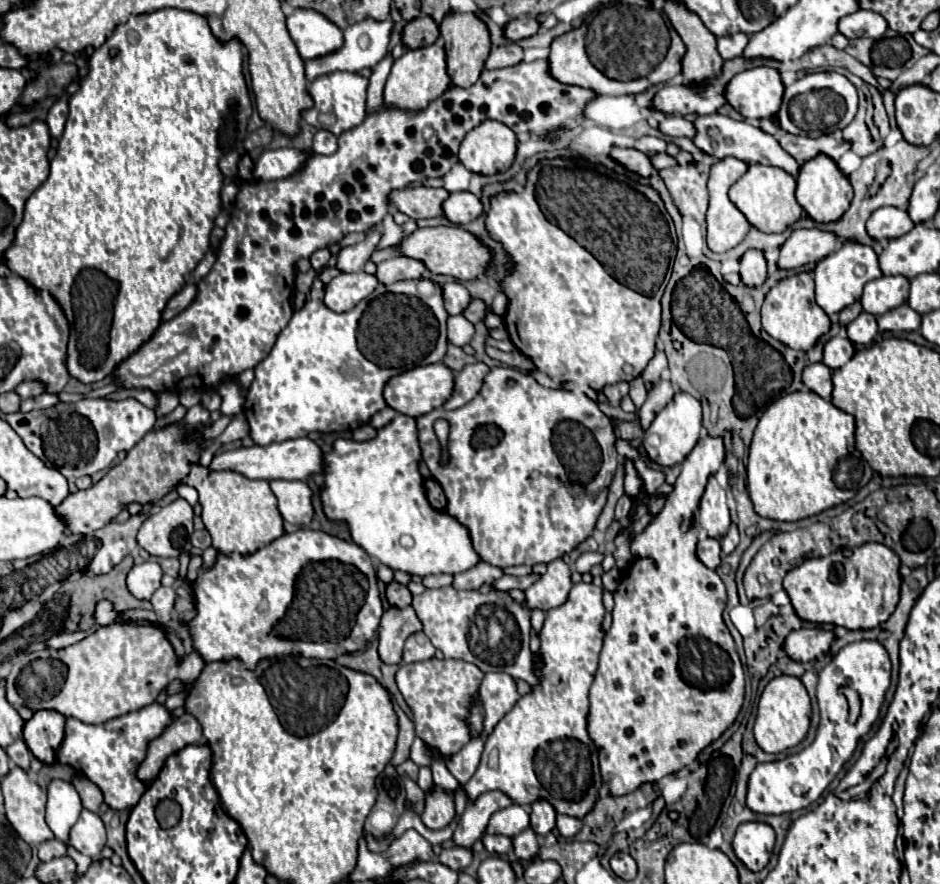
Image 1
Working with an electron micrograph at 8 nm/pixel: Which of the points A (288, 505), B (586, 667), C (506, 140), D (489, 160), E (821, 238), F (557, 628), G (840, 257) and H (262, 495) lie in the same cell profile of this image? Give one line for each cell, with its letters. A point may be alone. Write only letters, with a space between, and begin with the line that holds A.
A
B F
C D
E
G
H

